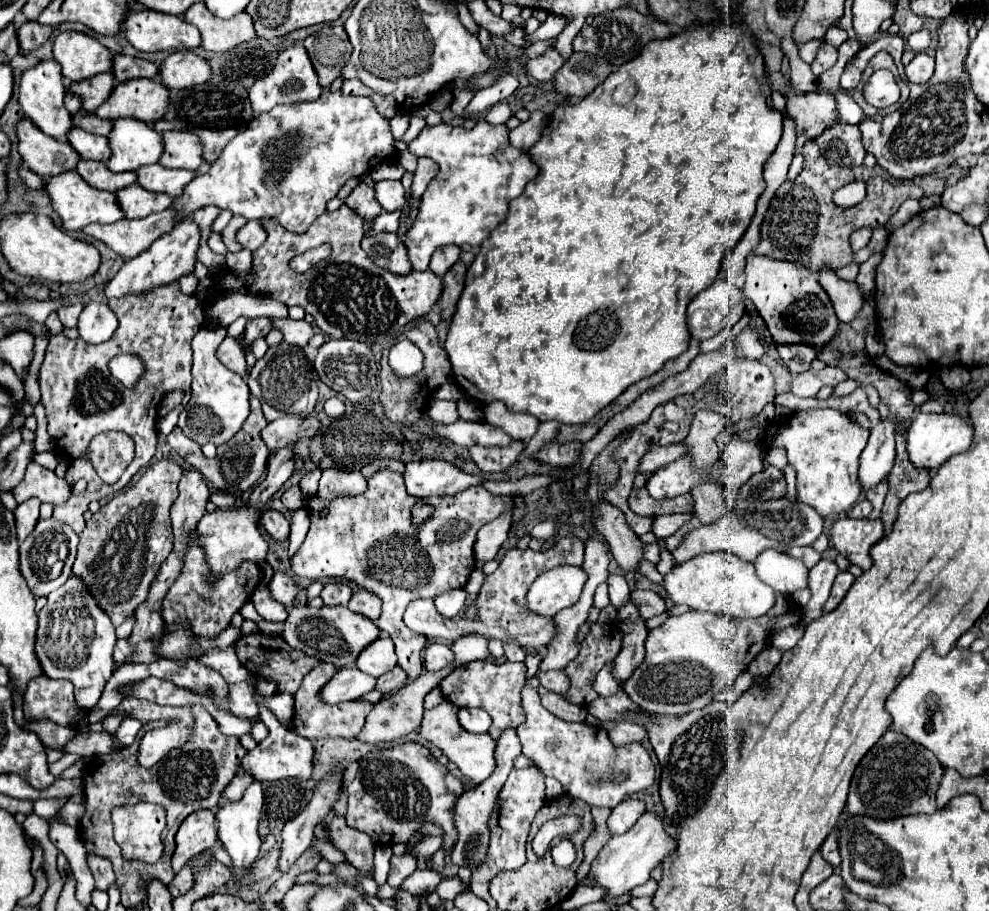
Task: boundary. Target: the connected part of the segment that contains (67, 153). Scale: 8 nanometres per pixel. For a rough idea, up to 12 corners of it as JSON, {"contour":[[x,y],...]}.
{"contour":[[26,116],[16,124],[18,152],[42,178],[74,170],[68,142],[42,134]]}

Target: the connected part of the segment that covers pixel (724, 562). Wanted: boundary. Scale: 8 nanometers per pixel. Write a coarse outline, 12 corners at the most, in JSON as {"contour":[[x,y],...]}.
{"contour":[[730,552],[664,576],[674,604],[758,618],[774,590]]}

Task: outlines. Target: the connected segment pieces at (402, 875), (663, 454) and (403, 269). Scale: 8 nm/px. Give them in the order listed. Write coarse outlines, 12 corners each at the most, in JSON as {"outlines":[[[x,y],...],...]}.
{"outlines":[[[392,856],[388,884],[398,888],[414,870],[414,856]],[[682,444],[654,446],[642,458],[642,470],[656,470],[682,458]],[[398,234],[364,236],[362,248],[376,266],[394,274],[412,270]]]}

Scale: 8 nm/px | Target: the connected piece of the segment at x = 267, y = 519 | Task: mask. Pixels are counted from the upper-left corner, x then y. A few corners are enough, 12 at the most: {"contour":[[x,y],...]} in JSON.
{"contour":[[266,510],[262,526],[276,542],[288,540],[290,524],[282,512]]}

